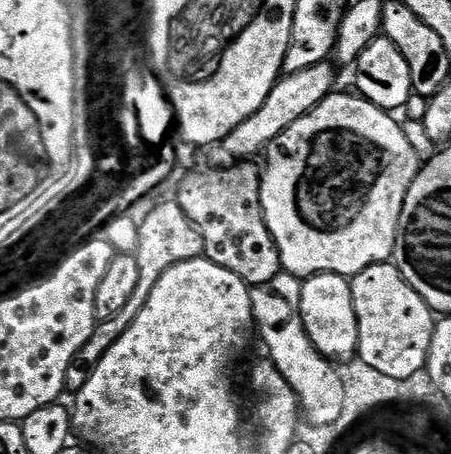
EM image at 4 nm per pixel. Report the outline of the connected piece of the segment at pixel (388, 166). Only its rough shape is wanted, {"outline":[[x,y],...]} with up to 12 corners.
{"outline":[[332,92],[265,151],[282,269],[391,262],[421,169],[400,119]]}

